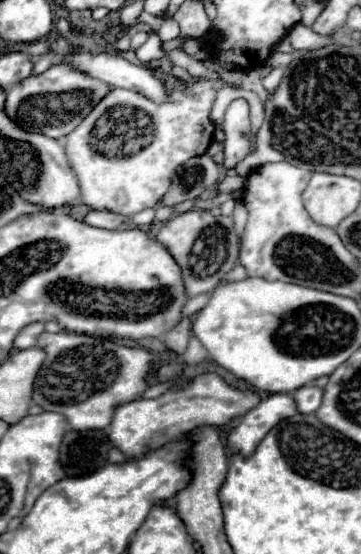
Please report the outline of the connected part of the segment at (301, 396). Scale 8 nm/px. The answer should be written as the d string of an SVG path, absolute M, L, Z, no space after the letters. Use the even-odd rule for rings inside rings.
M303 385L293 393L299 413L315 413L321 405L321 397L323 397L323 389L315 385Z

